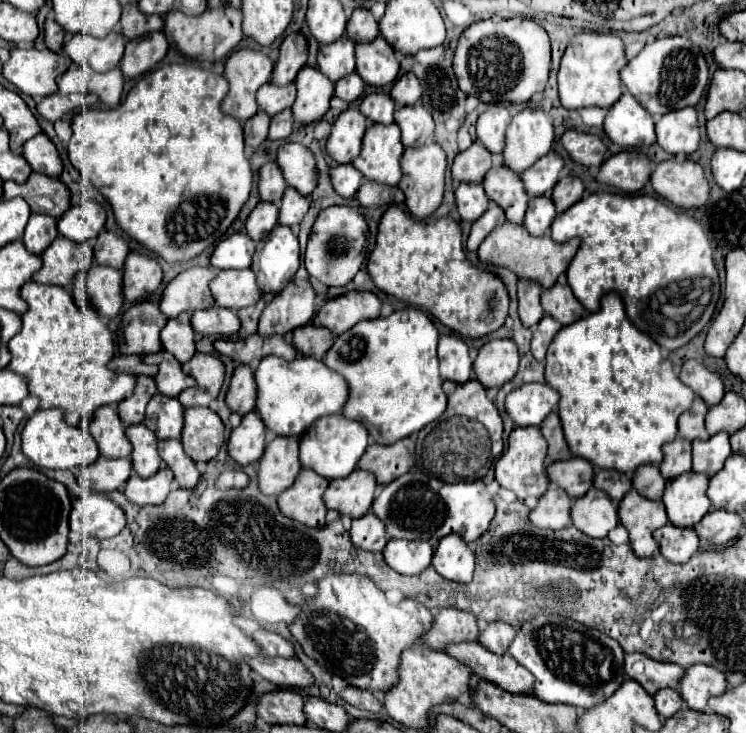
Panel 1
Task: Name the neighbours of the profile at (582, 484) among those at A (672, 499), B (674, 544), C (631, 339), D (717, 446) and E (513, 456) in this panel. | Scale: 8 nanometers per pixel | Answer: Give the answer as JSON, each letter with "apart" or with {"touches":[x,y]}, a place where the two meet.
{"A":"apart","B":"apart","C":{"touches":[585,459]},"D":"apart","E":{"touches":[547,474]}}

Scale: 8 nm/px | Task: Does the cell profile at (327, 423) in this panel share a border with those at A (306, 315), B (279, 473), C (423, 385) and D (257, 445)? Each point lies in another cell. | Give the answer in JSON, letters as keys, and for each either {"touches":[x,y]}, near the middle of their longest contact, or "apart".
{"A":"apart","B":{"touches":[298,453]},"C":{"touches":[358,421]},"D":"apart"}

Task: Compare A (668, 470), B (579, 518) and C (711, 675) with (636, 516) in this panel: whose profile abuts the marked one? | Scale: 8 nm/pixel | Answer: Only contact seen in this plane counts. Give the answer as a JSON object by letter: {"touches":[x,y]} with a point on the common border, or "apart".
{"A":"apart","B":{"touches":[618,515]},"C":"apart"}

